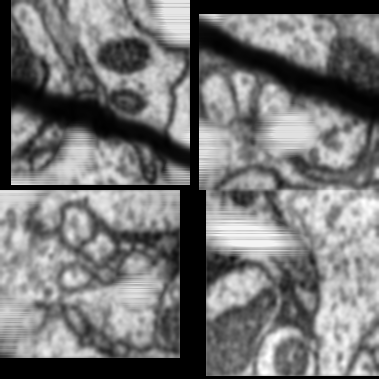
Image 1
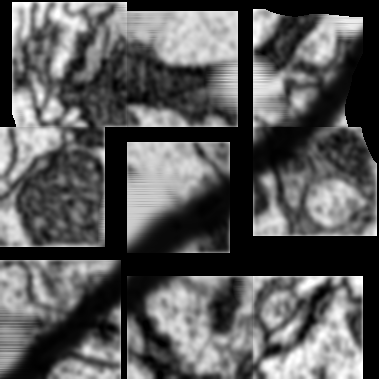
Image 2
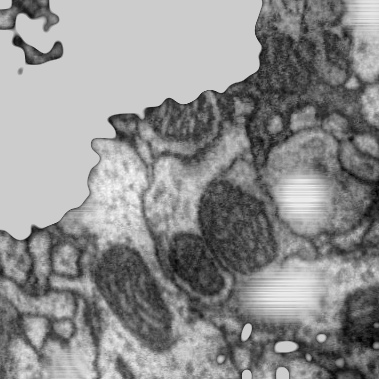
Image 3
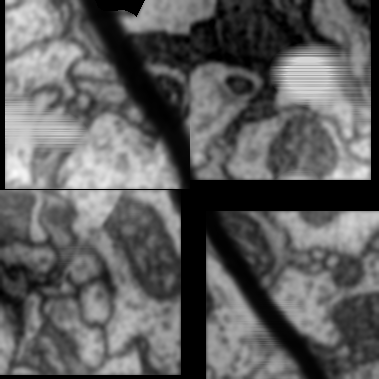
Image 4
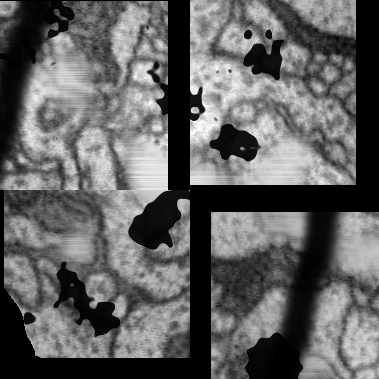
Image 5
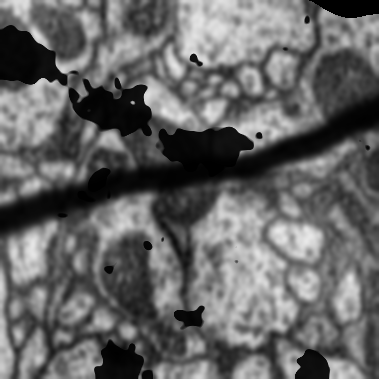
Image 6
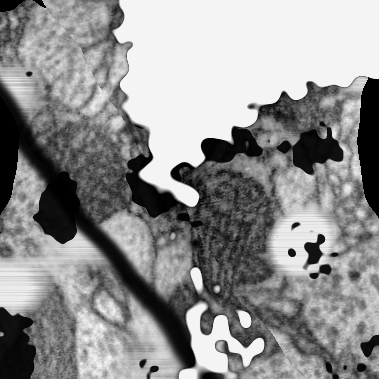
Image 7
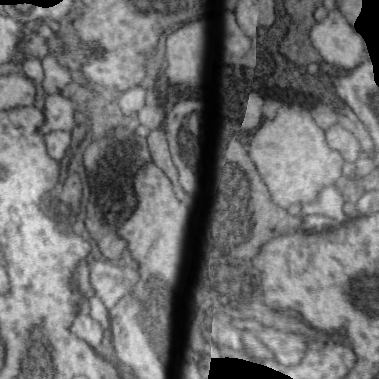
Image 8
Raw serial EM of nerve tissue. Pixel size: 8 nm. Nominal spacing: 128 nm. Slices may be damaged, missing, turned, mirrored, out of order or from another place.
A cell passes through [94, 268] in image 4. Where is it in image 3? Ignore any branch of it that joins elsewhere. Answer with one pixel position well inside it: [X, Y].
[54, 305]

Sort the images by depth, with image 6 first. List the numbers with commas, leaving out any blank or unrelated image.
6, 1, 5, 2, 4, 3, 8, 7

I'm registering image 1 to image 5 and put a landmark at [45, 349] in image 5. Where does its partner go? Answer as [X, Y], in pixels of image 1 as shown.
[225, 165]

